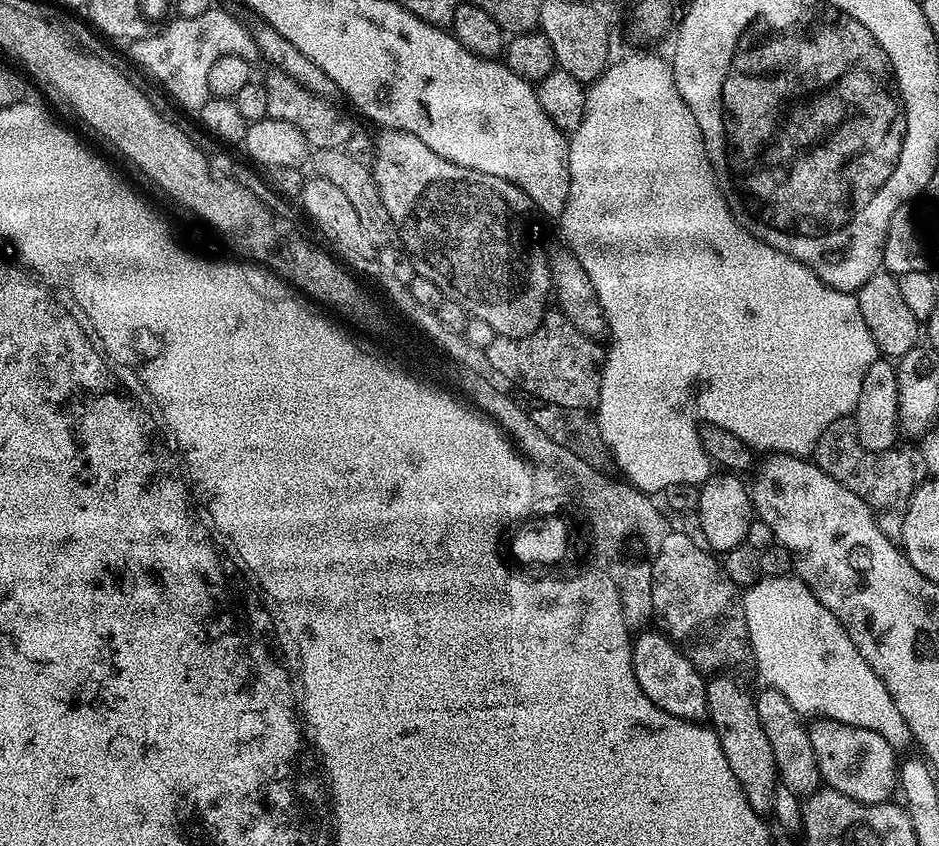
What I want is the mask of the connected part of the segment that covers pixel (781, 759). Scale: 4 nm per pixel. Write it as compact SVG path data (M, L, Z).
M764 686L761 689L761 692L757 691L754 696L758 710L758 722L762 722L762 730L770 741L770 750L774 750L779 783L803 798L808 793L816 791L822 784L814 746L810 746L808 728L800 713L794 710L794 706L790 706L790 698L786 698L782 690L771 686Z

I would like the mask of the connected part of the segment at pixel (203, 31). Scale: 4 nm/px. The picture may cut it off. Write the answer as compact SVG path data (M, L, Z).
M219 6L207 8L202 14L198 14L198 18L176 18L173 21L173 24L165 23L161 32L153 31L140 40L131 41L130 60L140 72L149 72L184 108L199 110L208 101L210 97L206 77L210 74L210 66L214 66L218 58L234 54L250 62L261 59L255 35Z

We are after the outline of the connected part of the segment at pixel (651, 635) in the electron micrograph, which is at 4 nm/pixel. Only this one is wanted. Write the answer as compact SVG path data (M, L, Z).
M663 631L660 632L644 632L631 641L634 678L642 694L646 694L648 703L657 710L683 720L703 721L708 714L705 677L700 677L701 669L689 657L688 661L676 649L679 647Z

